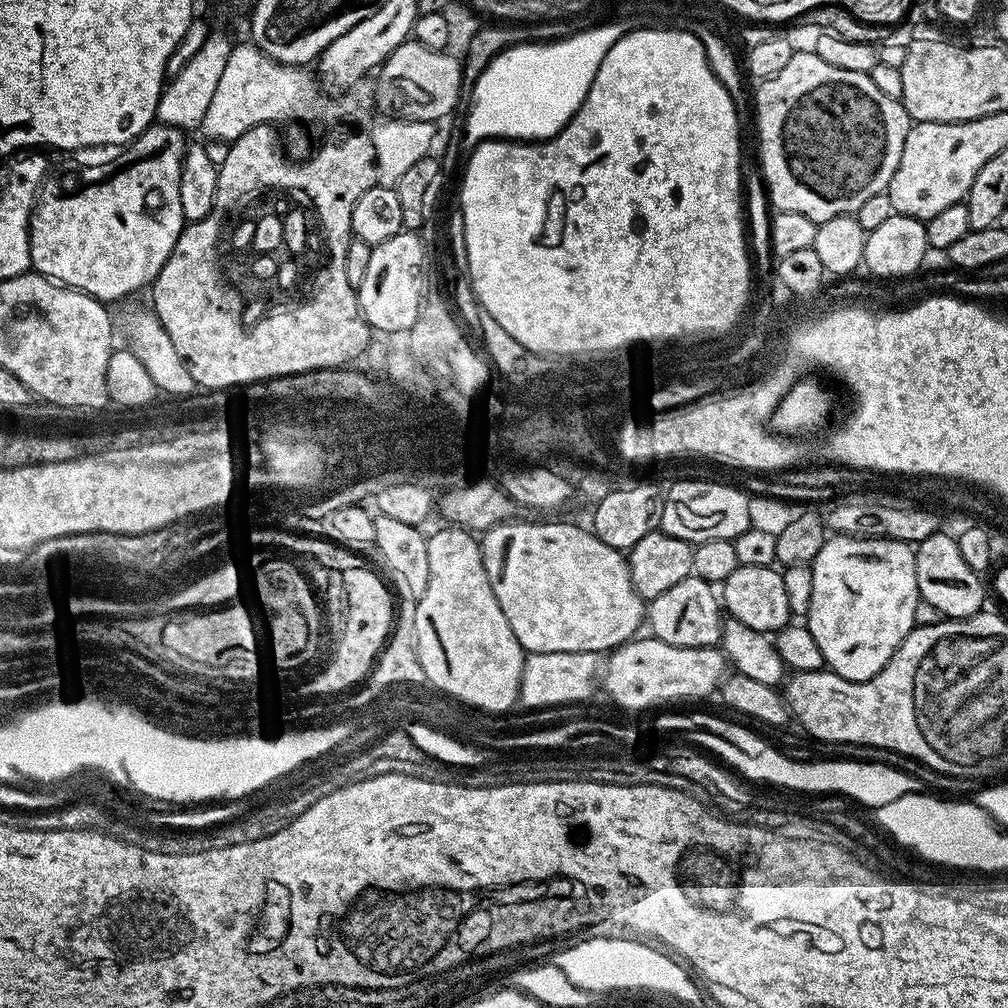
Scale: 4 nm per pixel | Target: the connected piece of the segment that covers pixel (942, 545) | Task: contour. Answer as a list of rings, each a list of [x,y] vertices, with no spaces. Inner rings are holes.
[[[937,530],[930,534],[930,538],[915,545],[915,549],[920,599],[931,611],[938,612],[941,617],[950,620],[961,620],[976,615],[985,607],[981,573],[966,564],[955,535],[947,536],[944,530]]]

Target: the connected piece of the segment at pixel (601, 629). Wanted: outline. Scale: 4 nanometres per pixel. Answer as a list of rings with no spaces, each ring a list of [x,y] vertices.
[[[516,524],[488,529],[479,537],[486,577],[494,597],[525,653],[594,652],[607,654],[627,644],[646,620],[646,601],[634,590],[628,557],[621,549],[606,546],[595,532],[576,524]]]

